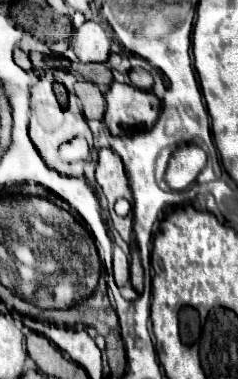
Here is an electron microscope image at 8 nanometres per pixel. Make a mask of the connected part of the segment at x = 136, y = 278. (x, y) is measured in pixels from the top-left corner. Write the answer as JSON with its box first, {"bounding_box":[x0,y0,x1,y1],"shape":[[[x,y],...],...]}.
{"bounding_box":[131,253,143,293],"shape":[[[131,253],[131,285],[137,293],[143,293],[143,269],[137,253]]]}

